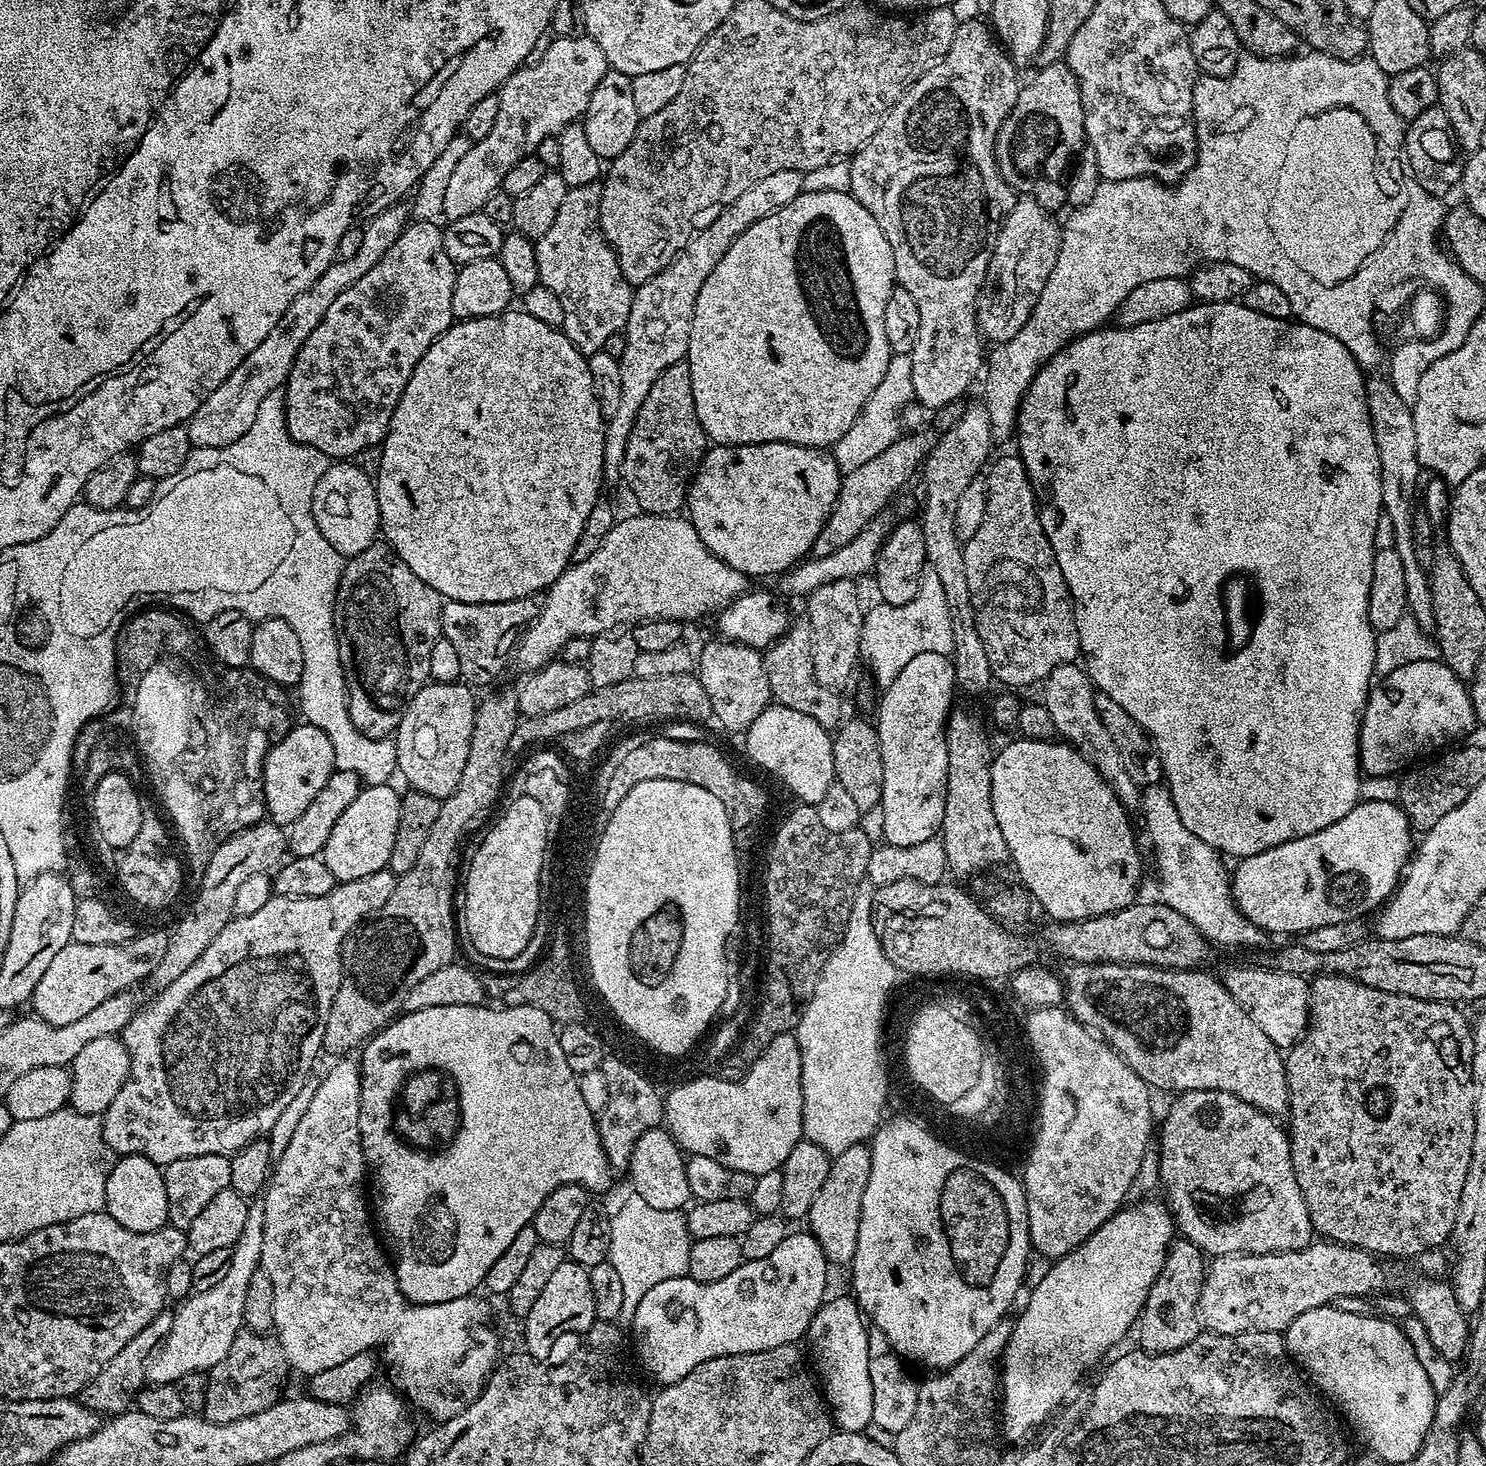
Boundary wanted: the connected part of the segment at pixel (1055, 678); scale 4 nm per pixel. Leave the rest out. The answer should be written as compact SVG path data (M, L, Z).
M1076 662L1063 664L1042 681L1043 688L1042 702L1046 710L1050 710L1050 718L1054 718L1057 737L1079 750L1126 806L1139 805L1141 785L1136 784L1130 774L1126 774L1126 766L1122 766L1118 746L1114 746L1110 730L1106 730L1106 726L1102 726L1102 718L1098 718L1098 710L1094 706L1094 698L1098 693L1087 671Z

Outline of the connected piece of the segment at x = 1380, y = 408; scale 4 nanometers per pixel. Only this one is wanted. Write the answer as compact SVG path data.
M1383 375L1380 376L1374 377L1373 380L1371 377L1366 383L1366 406L1370 414L1370 426L1374 430L1374 446L1378 446L1378 462L1380 463L1380 477L1382 478L1383 515L1388 516L1392 525L1394 525L1394 548L1398 558L1402 558L1402 571L1406 574L1408 612L1412 619L1420 624L1421 628L1432 630L1434 629L1434 598L1430 594L1428 573L1418 562L1418 558L1414 554L1414 542L1412 541L1412 513L1414 511L1412 503L1415 500L1417 503L1418 485L1421 483L1420 475L1422 475L1422 469L1418 462L1418 438L1414 434L1412 406L1402 402L1402 398L1398 398L1398 390L1394 390L1391 380Z

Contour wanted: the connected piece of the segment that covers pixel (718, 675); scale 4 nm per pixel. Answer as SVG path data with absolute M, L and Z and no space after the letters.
M715 639L698 652L698 675L702 686L706 686L714 720L728 732L743 734L754 718L773 703L764 657L757 649L747 648L745 644Z

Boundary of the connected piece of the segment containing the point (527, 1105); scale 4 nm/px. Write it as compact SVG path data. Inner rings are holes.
M479 1004L430 1006L430 1010L404 1012L367 1041L362 1048L364 1056L359 1057L361 1114L358 1118L358 1130L362 1134L364 1162L370 1173L371 1183L372 1180L376 1183L374 1216L382 1236L384 1231L383 1239L386 1244L388 1239L387 1247L394 1261L400 1292L411 1304L441 1304L454 1298L473 1295L477 1291L476 1287L479 1289L483 1285L490 1266L494 1266L494 1261L502 1258L506 1246L514 1242L518 1230L531 1225L538 1206L542 1206L542 1202L546 1202L546 1198L554 1194L558 1186L581 1184L589 1193L596 1194L606 1191L612 1184L614 1169L602 1150L597 1117L582 1099L578 1076L572 1072L567 1055L559 1045L556 1024L534 1006L488 1007Z

